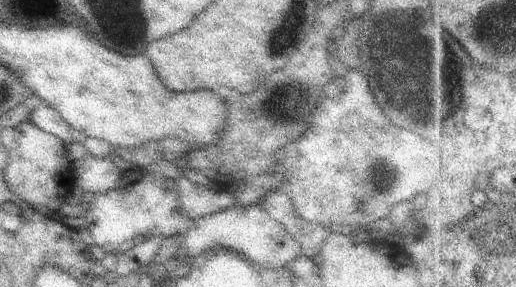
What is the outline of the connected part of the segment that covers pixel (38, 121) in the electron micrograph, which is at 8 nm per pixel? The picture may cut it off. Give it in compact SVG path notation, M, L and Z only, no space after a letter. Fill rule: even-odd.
M28 95L26 99L22 99L22 105L30 109L30 117L28 121L32 121L32 125L40 127L40 130L46 131L65 144L84 143L86 135L78 129L74 129L62 119L62 115L48 105L48 101L40 99L38 95Z

